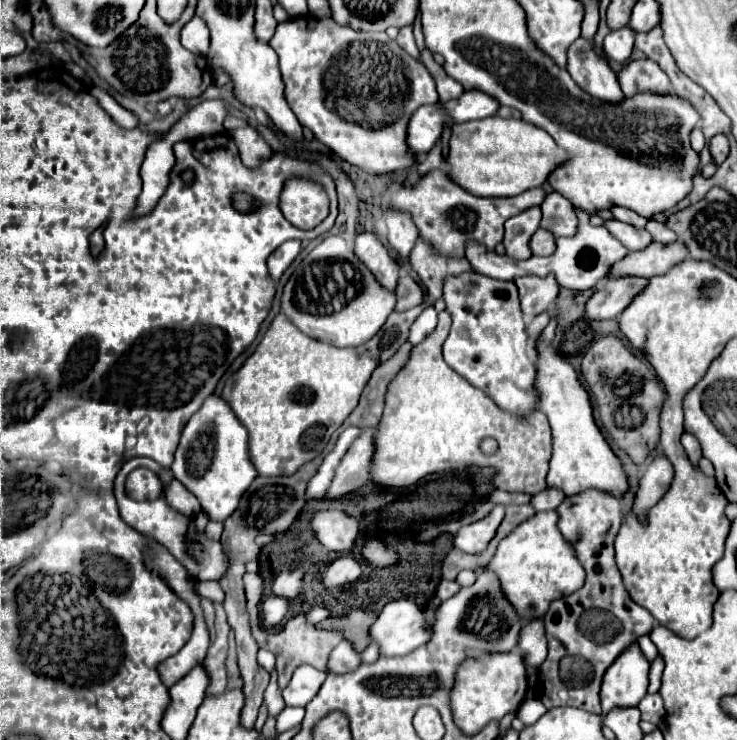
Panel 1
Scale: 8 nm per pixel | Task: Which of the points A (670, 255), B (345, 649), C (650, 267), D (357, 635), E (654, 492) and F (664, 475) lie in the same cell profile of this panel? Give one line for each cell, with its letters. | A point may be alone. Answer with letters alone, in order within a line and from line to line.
A C
B
D
E F

